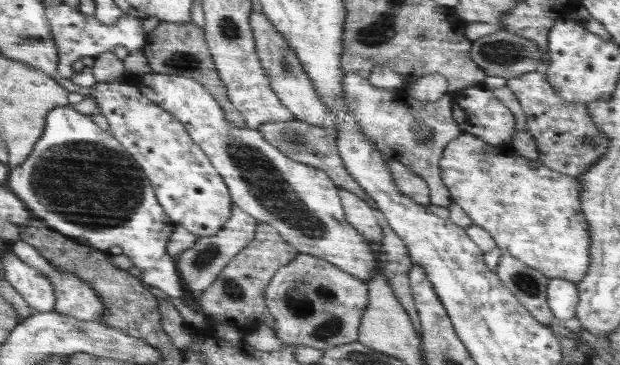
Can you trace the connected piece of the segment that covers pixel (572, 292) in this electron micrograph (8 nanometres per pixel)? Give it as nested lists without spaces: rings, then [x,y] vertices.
[[[563,278],[550,279],[547,286],[547,303],[555,320],[564,325],[576,313],[579,303],[577,284]]]

